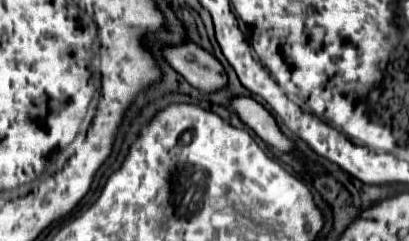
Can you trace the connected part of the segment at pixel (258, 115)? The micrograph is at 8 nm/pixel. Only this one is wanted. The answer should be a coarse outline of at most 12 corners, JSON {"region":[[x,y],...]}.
{"region":[[233,96],[229,104],[259,138],[283,152],[293,144],[257,100]]}

